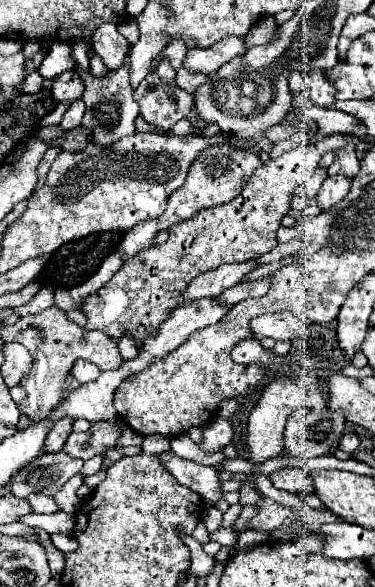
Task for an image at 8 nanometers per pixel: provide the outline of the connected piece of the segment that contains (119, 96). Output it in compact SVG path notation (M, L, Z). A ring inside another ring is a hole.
M128 56L118 70L108 70L104 78L96 78L92 76L92 72L82 70L80 66L76 68L76 72L84 80L82 102L86 104L86 114L84 114L82 126L92 130L92 142L98 146L110 148L122 136L136 132L134 120L138 116L138 104L134 100L134 88L128 84Z

